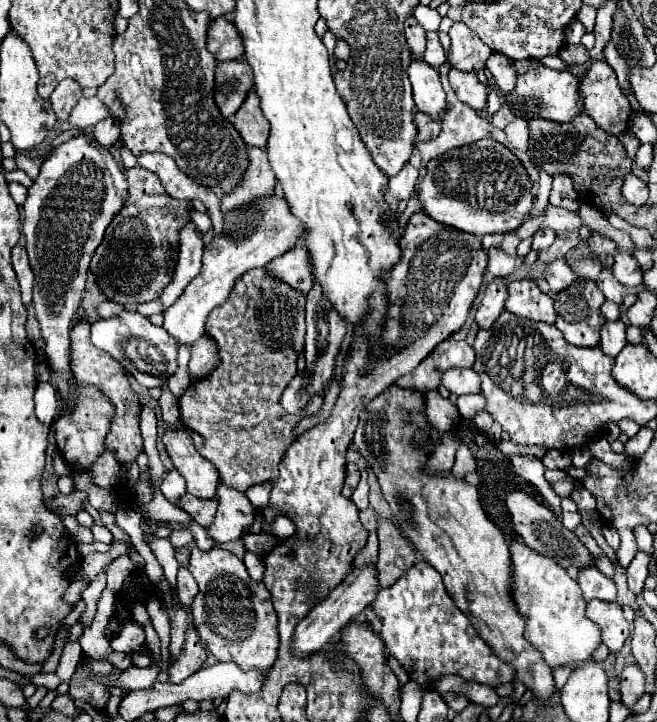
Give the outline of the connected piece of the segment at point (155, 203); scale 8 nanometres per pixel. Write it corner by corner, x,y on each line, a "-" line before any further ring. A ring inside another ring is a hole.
142,167
126,169
126,177
130,185
130,197
122,211
108,225
104,241
98,245
90,261
90,273
96,277
100,291
110,301
132,309
132,305
158,299
162,289
170,283
164,255
168,245
178,243
178,231
190,221
188,209
192,203
170,197
160,179

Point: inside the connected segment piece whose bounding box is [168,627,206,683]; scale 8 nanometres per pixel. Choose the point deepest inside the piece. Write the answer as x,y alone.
193,655

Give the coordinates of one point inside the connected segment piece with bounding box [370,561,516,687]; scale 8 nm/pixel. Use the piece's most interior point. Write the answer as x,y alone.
422,628

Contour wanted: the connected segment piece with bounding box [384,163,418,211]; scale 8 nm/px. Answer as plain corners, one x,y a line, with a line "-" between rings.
410,163
400,169
398,175
388,179
388,185
384,189
384,201
390,205
392,211
396,211
400,199
410,199
418,183
418,169
414,169

